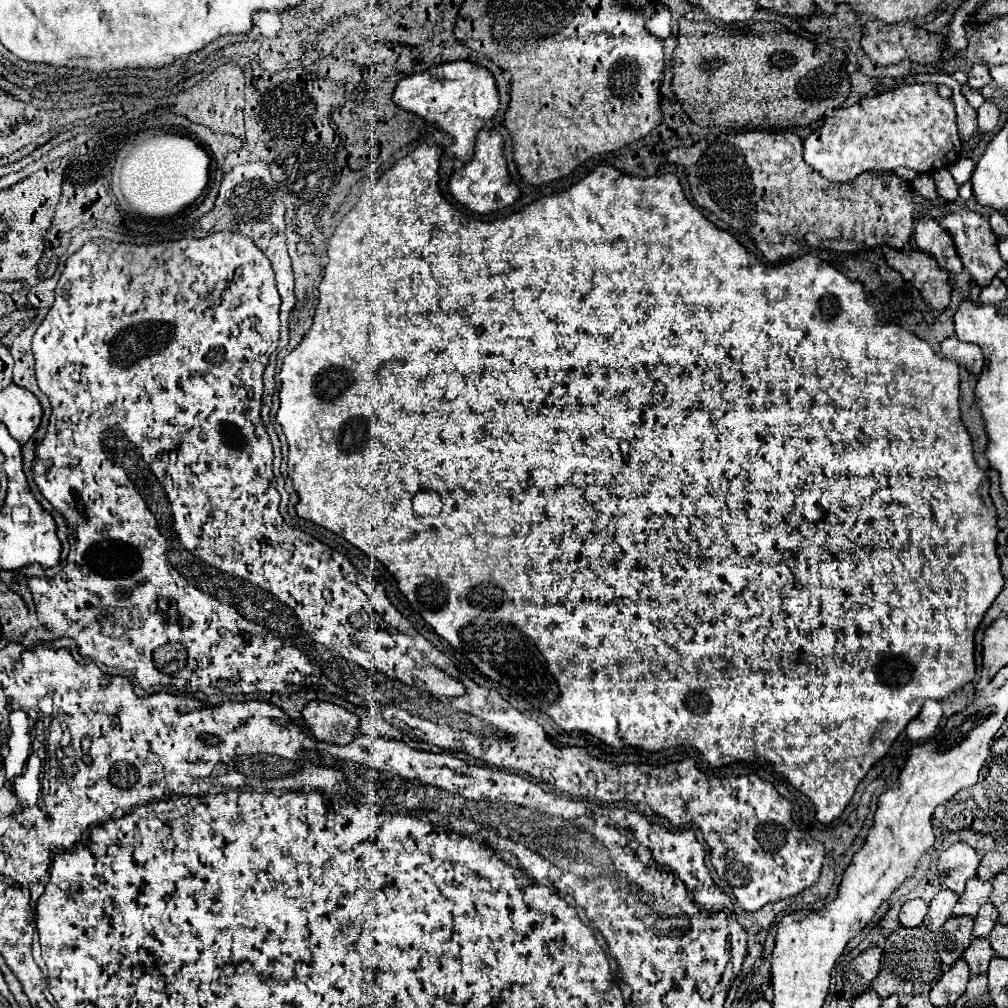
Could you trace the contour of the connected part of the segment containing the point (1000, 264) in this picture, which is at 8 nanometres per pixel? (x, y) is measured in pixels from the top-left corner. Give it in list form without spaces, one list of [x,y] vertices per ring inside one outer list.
[[[963,210],[963,216],[961,214],[949,214],[939,224],[951,234],[955,250],[957,250],[957,256],[963,262],[963,268],[971,274],[971,280],[979,288],[987,286],[991,282],[991,278],[1001,268],[1005,268],[1005,262],[1001,260],[999,252],[997,252],[997,238],[993,236],[993,232],[989,228],[989,220],[985,216],[981,216],[977,212],[971,212],[971,210]]]

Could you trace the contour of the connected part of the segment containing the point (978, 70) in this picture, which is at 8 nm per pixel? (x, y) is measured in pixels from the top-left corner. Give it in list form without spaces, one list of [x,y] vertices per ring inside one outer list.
[[[975,64],[971,70],[969,70],[969,88],[975,88],[975,90],[981,90],[983,86],[991,84],[991,74],[987,70],[985,64]]]

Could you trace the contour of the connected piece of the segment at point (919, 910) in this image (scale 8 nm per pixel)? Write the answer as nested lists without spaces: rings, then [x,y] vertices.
[[[915,898],[915,900],[907,900],[903,906],[901,906],[901,912],[899,912],[899,920],[903,926],[907,928],[917,928],[923,918],[927,914],[927,902]]]

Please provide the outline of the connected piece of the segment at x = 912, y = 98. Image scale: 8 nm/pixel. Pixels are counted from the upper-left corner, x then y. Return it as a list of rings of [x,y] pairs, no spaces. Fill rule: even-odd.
[[[907,84],[861,100],[849,108],[837,108],[823,120],[821,128],[805,140],[805,162],[831,182],[851,182],[865,170],[885,174],[907,166],[919,174],[929,174],[955,164],[961,158],[961,138],[957,134],[953,102],[941,98],[935,88],[935,84]]]

